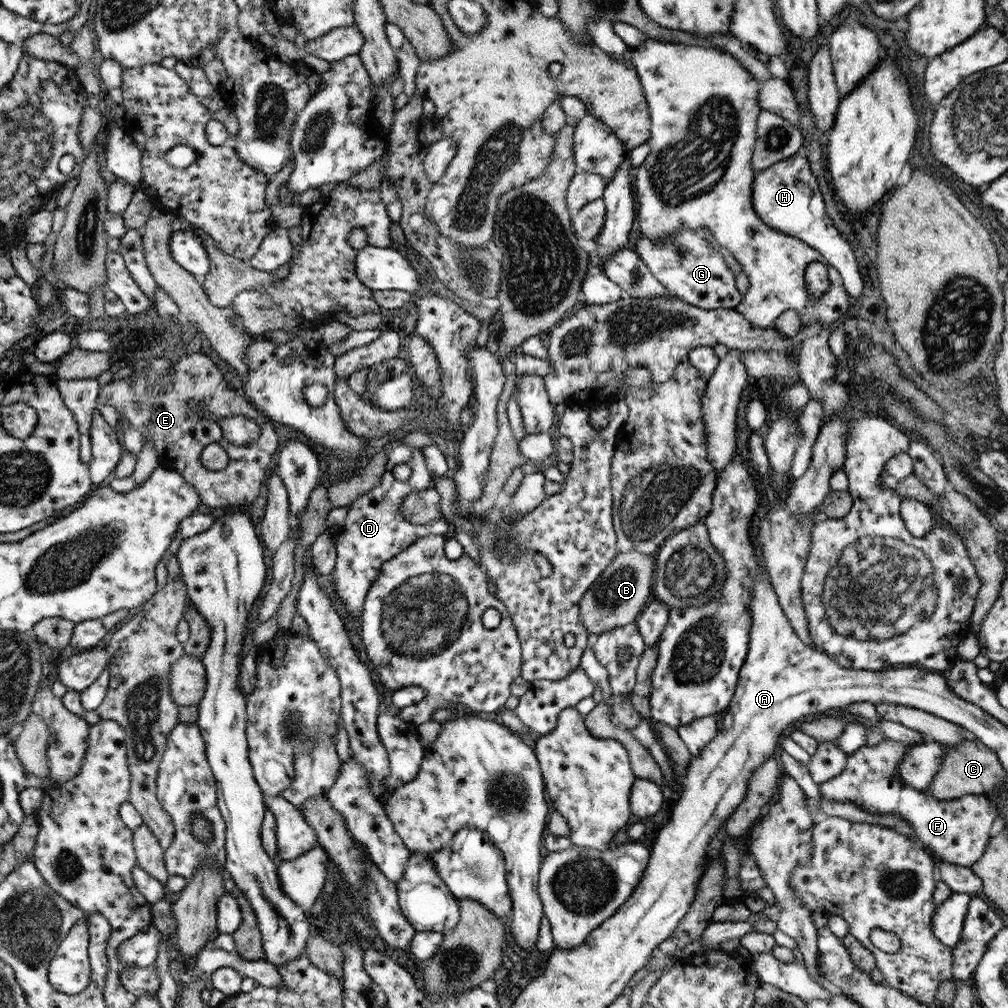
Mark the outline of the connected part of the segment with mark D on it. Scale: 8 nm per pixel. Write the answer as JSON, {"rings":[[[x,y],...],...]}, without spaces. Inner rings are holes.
{"rings":[[[384,440],[382,450],[386,450],[388,458],[388,470],[384,472],[380,482],[373,490],[360,495],[354,503],[350,504],[346,522],[339,534],[334,534],[335,545],[337,546],[336,566],[330,575],[334,581],[336,592],[340,600],[344,602],[348,610],[348,622],[352,622],[362,613],[363,605],[369,588],[378,574],[384,562],[392,560],[395,554],[401,553],[414,542],[420,542],[421,538],[428,535],[446,534],[448,525],[443,514],[437,517],[430,524],[412,524],[402,516],[402,502],[412,492],[422,492],[428,488],[434,488],[434,478],[428,473],[426,460],[422,449],[408,447],[402,440]],[[406,464],[412,469],[408,481],[400,481],[394,477],[393,469],[397,465]]]}

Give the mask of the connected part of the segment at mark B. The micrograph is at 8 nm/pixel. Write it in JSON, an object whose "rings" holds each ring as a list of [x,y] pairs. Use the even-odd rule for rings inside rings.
{"rings":[[[636,549],[616,553],[612,563],[584,593],[579,604],[581,621],[588,632],[602,634],[634,623],[653,595],[655,572],[654,554],[642,554]]]}

